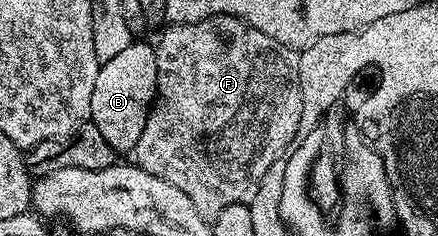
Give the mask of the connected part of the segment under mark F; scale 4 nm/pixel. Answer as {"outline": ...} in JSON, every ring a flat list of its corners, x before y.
{"outline":[[211,16,193,24,171,24,163,29,160,41,155,41,156,61,158,74,156,75,156,98,148,109,146,126,142,130,142,138,138,138,134,149,135,163,142,170,178,186,190,202,202,214,205,220,215,220,226,206,235,204,251,205,253,198,258,194,258,186,262,186,262,178,274,166,274,162,290,146,294,134,298,134,298,126,302,122,302,90,300,89,300,52,290,46,282,46,278,38,270,38,270,34,262,34,262,30,254,30,254,26,245,24,237,16]]}

